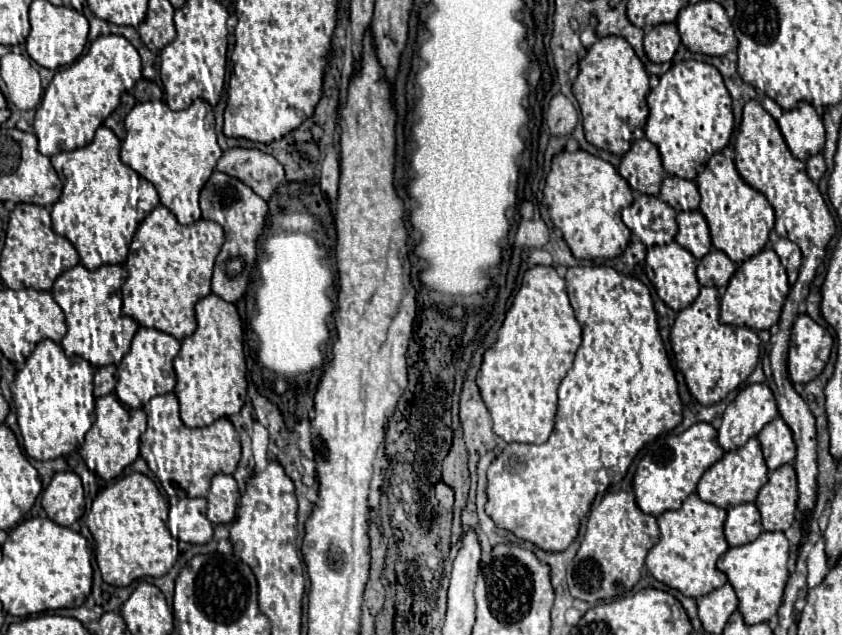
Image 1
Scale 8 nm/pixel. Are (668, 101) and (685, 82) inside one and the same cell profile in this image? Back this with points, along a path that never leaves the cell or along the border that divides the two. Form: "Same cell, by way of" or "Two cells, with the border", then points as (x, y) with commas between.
Same cell, by way of (685, 115)

